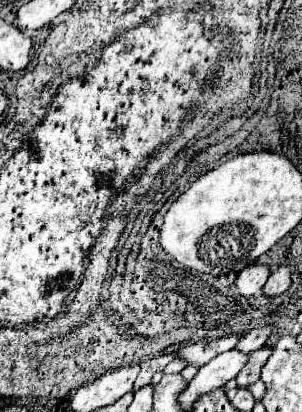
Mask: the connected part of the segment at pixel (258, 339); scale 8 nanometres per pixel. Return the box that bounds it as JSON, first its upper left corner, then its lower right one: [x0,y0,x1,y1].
[235,323,273,353]

